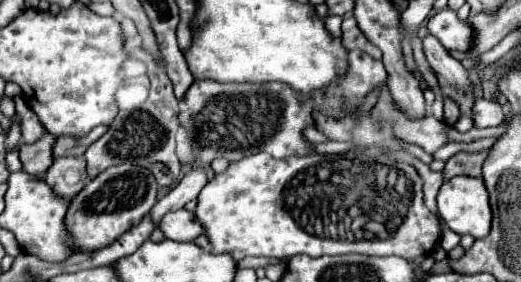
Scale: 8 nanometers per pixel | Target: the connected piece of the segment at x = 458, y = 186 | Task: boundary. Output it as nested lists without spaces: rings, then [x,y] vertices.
[[[453,177],[451,181],[445,181],[437,195],[437,209],[445,225],[459,235],[471,235],[475,239],[483,239],[487,237],[491,229],[489,193],[481,177],[479,179],[477,177]]]

